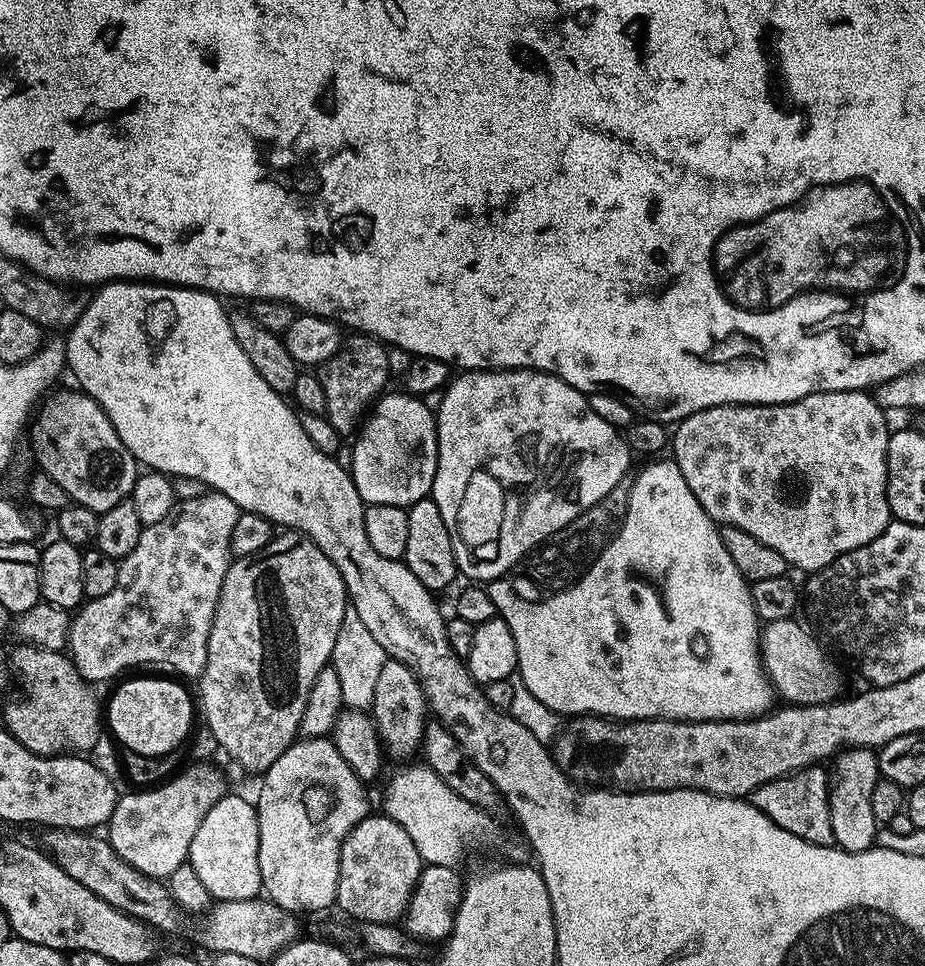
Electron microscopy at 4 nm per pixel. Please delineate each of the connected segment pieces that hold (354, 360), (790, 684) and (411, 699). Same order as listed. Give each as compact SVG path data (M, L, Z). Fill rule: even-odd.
M375 338L356 339L360 340L354 341L353 344L345 343L322 368L328 407L326 418L344 438L348 438L348 435L351 437L361 427L370 405L385 391L384 383L387 382L388 376L390 377L389 349Z
M796 618L767 621L763 625L762 659L775 691L779 695L781 692L789 705L830 704L841 695L840 672L835 662Z
M391 658L386 660L374 689L370 715L376 722L385 753L401 752L404 756L412 756L421 751L424 731L430 720L430 709L428 701L424 699L424 692L420 689L420 681L416 679L416 673L402 662Z

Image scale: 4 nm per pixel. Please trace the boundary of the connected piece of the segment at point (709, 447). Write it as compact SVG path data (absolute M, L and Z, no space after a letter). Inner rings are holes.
M867 391L858 392L815 392L801 400L789 404L723 404L717 408L707 408L701 412L690 414L675 425L674 435L670 440L670 452L678 470L682 470L682 478L686 478L686 486L694 490L694 498L702 502L706 514L710 514L717 525L733 524L738 530L746 530L746 534L754 534L758 542L766 542L766 546L778 550L782 558L793 569L801 568L804 574L820 572L830 566L842 554L850 550L858 550L858 546L866 546L866 542L874 542L882 530L890 522L888 511L888 438L890 429L884 420L885 409L876 403Z

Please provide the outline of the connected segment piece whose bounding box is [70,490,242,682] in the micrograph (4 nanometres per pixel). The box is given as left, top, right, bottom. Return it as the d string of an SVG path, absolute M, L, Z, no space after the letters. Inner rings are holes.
M208 490L200 497L179 501L176 507L172 509L172 512L166 514L166 518L162 518L162 522L154 522L153 524L141 527L138 546L134 546L134 550L129 556L119 561L120 573L118 574L118 586L114 586L114 590L110 590L110 594L106 594L102 598L88 600L83 605L82 610L75 613L74 619L71 621L70 659L85 680L89 682L108 680L111 676L116 676L119 672L126 671L127 668L138 667L139 664L165 664L166 667L173 668L174 671L181 672L184 676L192 676L192 678L199 678L204 673L210 630L214 622L214 614L218 606L222 582L228 573L230 555L232 553L232 535L234 534L234 526L238 522L241 511L242 509L235 502L223 496L221 492Z

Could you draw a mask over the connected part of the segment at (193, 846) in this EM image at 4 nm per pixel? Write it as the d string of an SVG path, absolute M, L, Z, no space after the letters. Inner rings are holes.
M226 794L210 808L210 814L202 818L202 826L190 842L187 863L194 866L213 901L255 900L261 895L262 874L258 866L258 842L260 827L256 805L251 799Z

